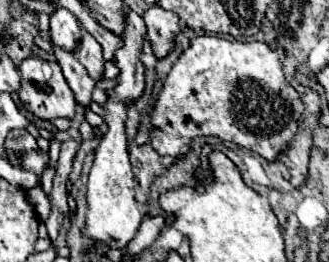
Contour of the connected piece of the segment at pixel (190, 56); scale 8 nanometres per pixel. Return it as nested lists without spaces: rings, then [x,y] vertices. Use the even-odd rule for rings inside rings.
[[[201,35],[191,39],[189,47],[179,55],[169,75],[163,81],[159,97],[151,109],[151,147],[159,155],[177,157],[189,151],[189,141],[195,137],[219,137],[239,147],[251,149],[273,161],[293,139],[297,119],[303,113],[301,97],[283,79],[281,51],[275,51],[257,41],[227,41],[217,35]]]

